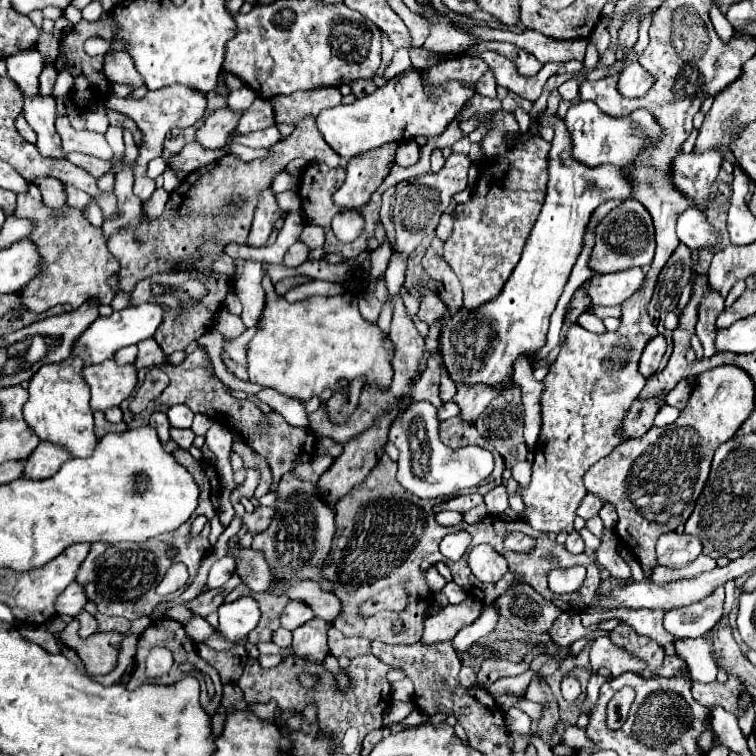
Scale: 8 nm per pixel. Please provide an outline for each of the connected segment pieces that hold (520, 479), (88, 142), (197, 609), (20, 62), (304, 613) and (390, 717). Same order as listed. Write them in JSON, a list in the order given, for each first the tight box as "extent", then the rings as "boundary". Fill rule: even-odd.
[{"extent":[511,460,532,487],"boundary":[[[523,460],[516,463],[511,471],[512,478],[515,479],[522,487],[526,487],[531,480],[532,463],[528,460]]]},{"extent":[56,116,112,160],"boundary":[[[66,116],[56,118],[56,132],[62,136],[64,152],[84,152],[104,160],[112,158],[112,148],[108,146],[106,138],[96,132],[78,132],[70,126]]]},{"extent":[186,576,240,616],"boundary":[[[232,576],[232,578],[230,578],[226,584],[222,584],[220,588],[202,592],[202,594],[196,596],[194,600],[186,602],[186,608],[188,608],[188,610],[194,610],[194,614],[198,614],[198,616],[208,616],[210,612],[216,612],[216,610],[218,610],[218,606],[224,602],[226,594],[232,592],[238,584],[240,584],[240,580],[238,580],[236,576]]]},{"extent":[6,50,44,96],"boundary":[[[38,50],[20,52],[16,56],[10,56],[6,60],[6,64],[8,64],[8,78],[12,78],[24,94],[36,96],[38,94],[38,76],[44,68],[44,60],[42,60],[40,52]]]},{"extent":[280,602,312,630],"boundary":[[[290,602],[286,608],[284,608],[284,612],[280,614],[280,624],[282,624],[282,628],[288,628],[288,630],[294,630],[294,628],[298,628],[298,626],[302,626],[304,622],[308,622],[308,620],[312,620],[312,610],[304,604],[304,602]]]},{"extent":[384,700,416,724],"boundary":[[[396,700],[392,706],[390,706],[390,710],[384,714],[384,724],[390,724],[390,722],[402,722],[410,712],[414,712],[416,710],[416,704],[414,702],[400,702],[400,700]]]}]

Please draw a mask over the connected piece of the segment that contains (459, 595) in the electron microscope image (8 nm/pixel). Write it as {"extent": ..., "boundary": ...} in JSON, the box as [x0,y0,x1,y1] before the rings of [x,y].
{"extent":[442,582,468,604],"boundary":[[[454,582],[446,584],[446,586],[442,588],[442,592],[448,596],[450,604],[460,604],[460,602],[464,602],[464,600],[468,598],[468,594],[466,594],[466,592],[464,592],[460,586],[456,586]]]}

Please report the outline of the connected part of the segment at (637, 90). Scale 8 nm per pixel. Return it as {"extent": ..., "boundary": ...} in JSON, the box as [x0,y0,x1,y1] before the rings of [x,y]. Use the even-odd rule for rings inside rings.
{"extent":[618,62,656,98],"boundary":[[[636,62],[636,64],[628,64],[618,80],[618,90],[620,94],[624,94],[626,98],[636,98],[636,96],[644,96],[652,84],[656,80]]]}

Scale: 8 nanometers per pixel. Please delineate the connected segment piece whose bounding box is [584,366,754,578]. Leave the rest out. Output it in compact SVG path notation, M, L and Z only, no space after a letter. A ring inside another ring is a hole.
M736 366L712 368L698 376L690 400L674 424L650 428L648 434L622 442L584 474L586 490L616 506L616 534L638 558L646 578L658 566L654 552L658 536L688 520L708 478L712 454L734 436L752 408L754 382L750 376Z

